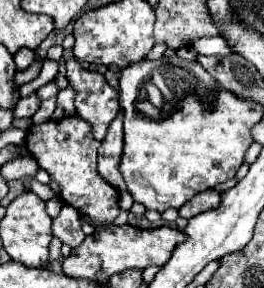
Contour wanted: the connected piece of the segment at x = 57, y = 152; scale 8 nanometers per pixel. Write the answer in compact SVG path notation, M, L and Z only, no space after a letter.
M77 114L65 116L61 120L49 120L27 130L25 140L27 150L45 168L53 182L59 186L59 200L73 206L79 214L89 216L93 222L111 224L119 216L119 192L109 186L105 178L97 172L97 148L99 142L91 134L91 126L83 122Z

